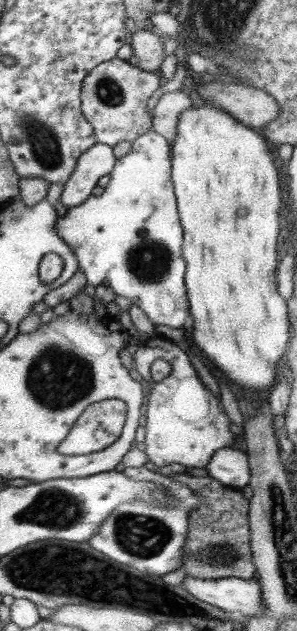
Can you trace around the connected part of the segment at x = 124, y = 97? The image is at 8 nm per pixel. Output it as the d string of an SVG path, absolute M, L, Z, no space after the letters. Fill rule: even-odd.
M117 56L94 67L83 80L80 97L82 114L93 127L94 139L113 147L123 141L133 142L152 130L147 101L159 87L155 72L143 71Z

